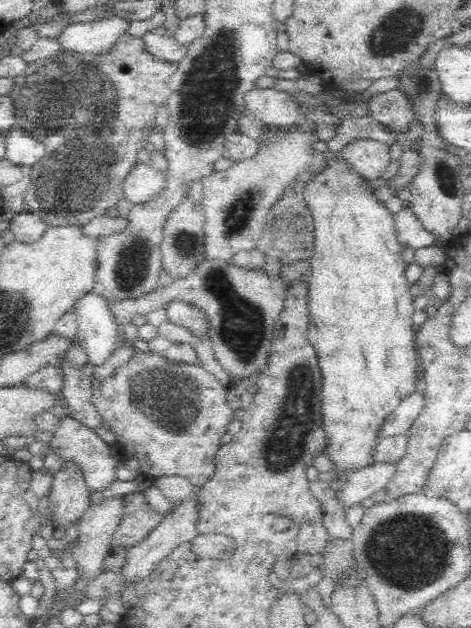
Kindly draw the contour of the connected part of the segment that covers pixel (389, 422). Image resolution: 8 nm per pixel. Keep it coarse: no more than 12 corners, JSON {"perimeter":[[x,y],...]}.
{"perimeter":[[409,393],[378,430],[379,437],[405,435],[424,405]]}

